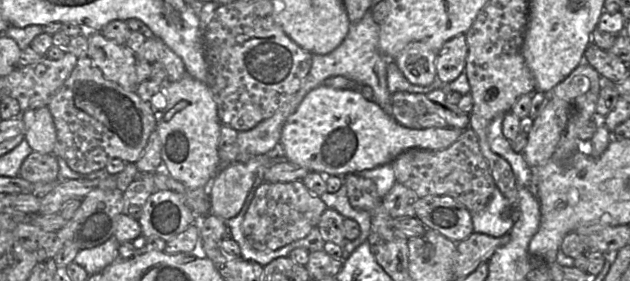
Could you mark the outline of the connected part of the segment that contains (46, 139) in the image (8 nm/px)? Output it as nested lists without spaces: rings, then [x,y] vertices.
[[[48,107],[27,110],[22,113],[25,125],[25,140],[33,151],[52,153],[57,134],[53,117]]]

